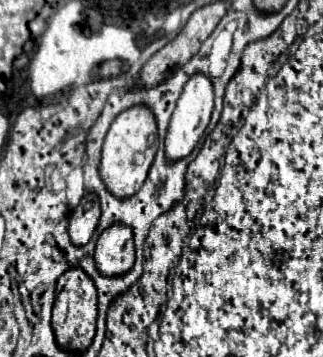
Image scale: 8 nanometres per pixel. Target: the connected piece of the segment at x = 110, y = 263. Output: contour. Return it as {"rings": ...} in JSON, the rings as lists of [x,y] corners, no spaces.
{"rings":[[[114,224],[98,236],[96,266],[102,274],[124,274],[134,264],[134,232],[130,226]]]}

